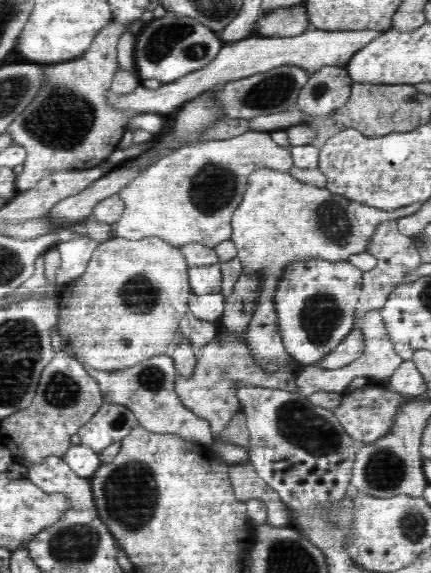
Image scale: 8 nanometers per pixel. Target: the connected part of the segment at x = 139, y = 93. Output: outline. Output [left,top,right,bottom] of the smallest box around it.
[106,29,384,114]

